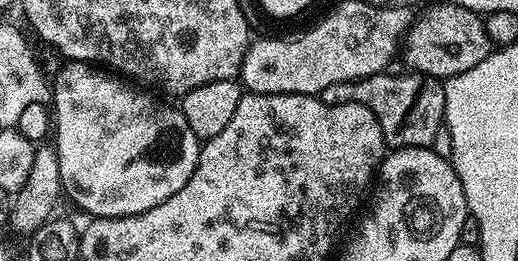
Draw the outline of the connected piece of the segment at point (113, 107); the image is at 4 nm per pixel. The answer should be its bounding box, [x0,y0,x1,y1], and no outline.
[51,61,199,219]

